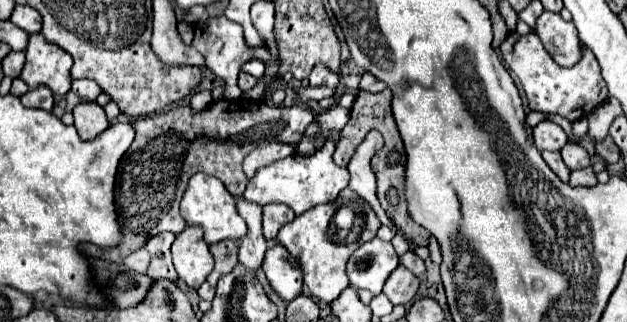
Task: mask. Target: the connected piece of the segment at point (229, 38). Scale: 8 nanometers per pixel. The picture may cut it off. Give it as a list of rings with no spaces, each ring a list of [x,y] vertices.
[[[220,16],[220,18],[208,18],[208,22],[200,24],[194,32],[196,32],[196,34],[194,34],[192,46],[206,58],[206,66],[208,66],[208,70],[212,70],[218,78],[224,80],[224,86],[226,86],[224,96],[226,96],[226,98],[232,98],[232,100],[234,100],[234,98],[240,98],[242,92],[238,90],[236,76],[238,76],[242,64],[248,62],[248,60],[252,60],[252,58],[264,58],[264,63],[267,68],[266,78],[268,78],[268,80],[273,76],[278,75],[278,64],[280,64],[280,62],[278,62],[278,60],[274,62],[274,60],[270,58],[268,50],[262,48],[262,46],[256,46],[256,48],[246,46],[244,36],[242,36],[242,26],[238,26],[236,22],[230,22],[226,16]]]

